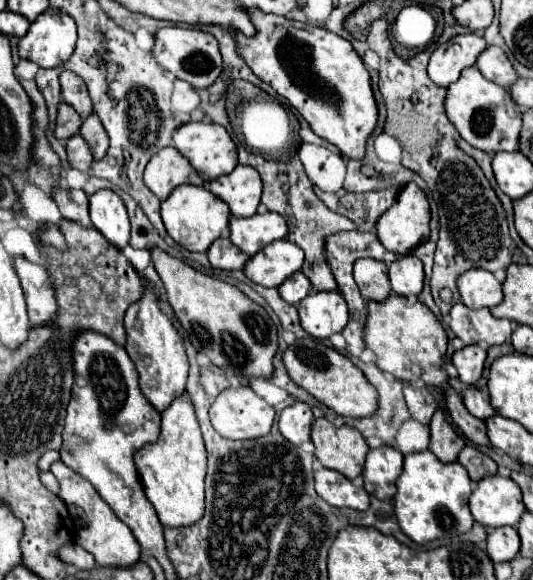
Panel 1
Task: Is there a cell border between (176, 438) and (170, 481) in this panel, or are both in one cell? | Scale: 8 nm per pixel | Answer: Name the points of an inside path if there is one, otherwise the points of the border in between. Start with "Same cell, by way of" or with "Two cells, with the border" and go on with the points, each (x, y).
Same cell, by way of (172, 459)

